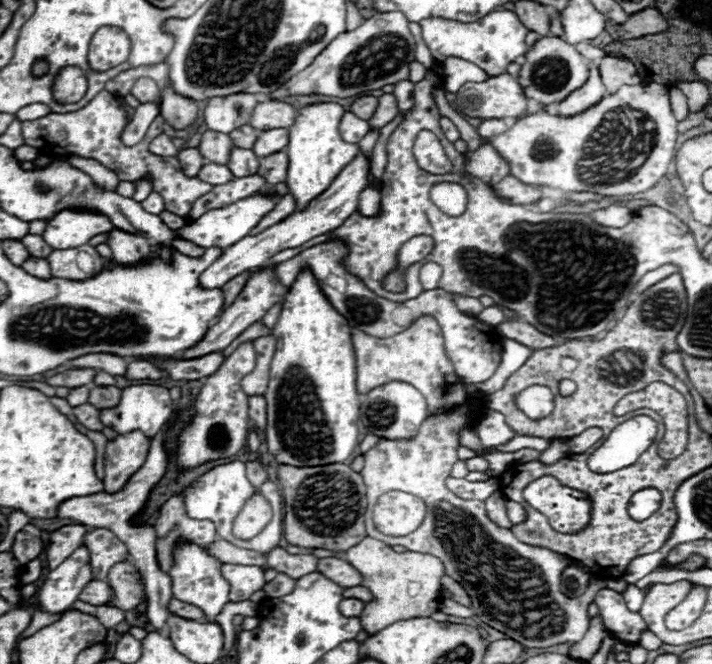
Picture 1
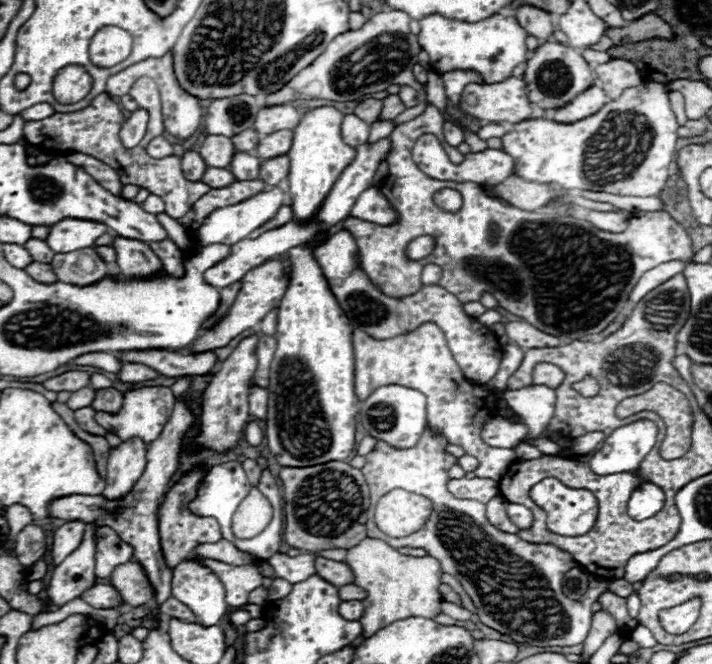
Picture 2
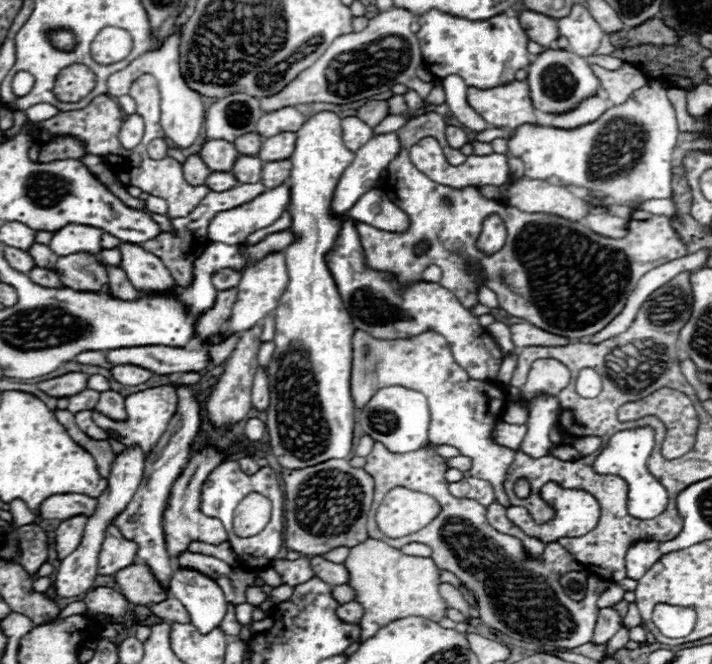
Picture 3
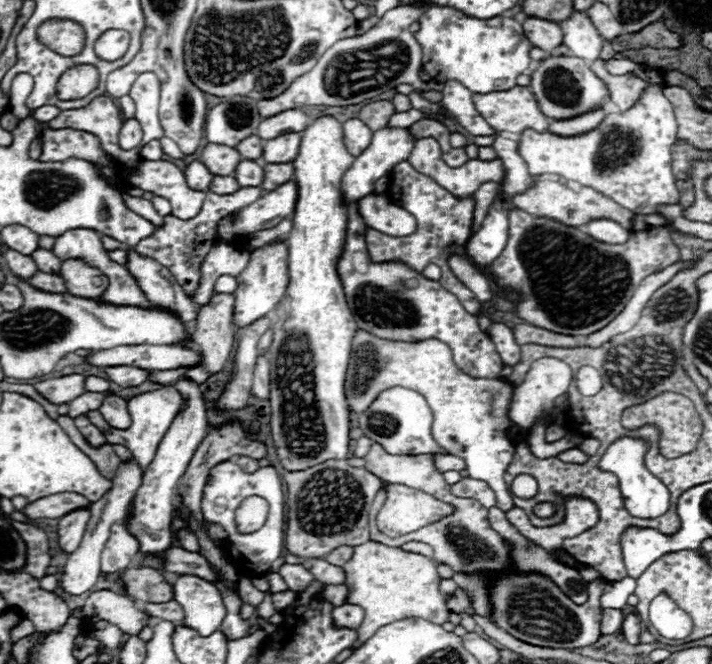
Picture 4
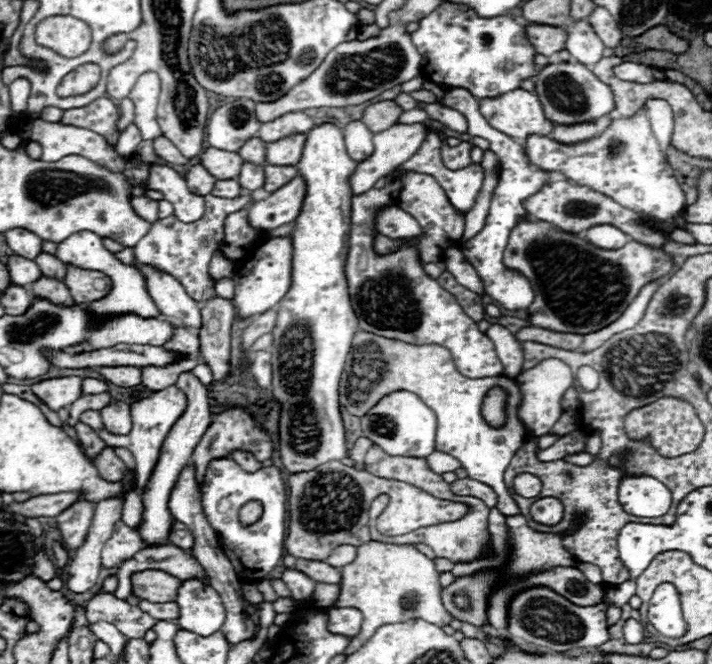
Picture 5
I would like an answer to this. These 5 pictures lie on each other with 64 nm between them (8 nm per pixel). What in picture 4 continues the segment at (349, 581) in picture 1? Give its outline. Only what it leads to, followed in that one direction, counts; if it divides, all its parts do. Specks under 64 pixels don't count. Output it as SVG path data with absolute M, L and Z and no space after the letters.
M302 560L302 566L322 584L344 584L344 570L326 560Z

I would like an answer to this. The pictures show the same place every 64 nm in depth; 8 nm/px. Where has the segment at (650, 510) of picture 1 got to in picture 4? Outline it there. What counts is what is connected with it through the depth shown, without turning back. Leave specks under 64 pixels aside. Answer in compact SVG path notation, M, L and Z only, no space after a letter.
M636 438L616 440L606 450L606 454L602 456L600 468L608 470L608 472L614 472L618 476L618 480L620 480L620 492L622 492L622 500L624 500L624 508L632 516L653 518L653 516L662 516L668 510L668 488L656 476L652 476L644 468L644 452L646 452L644 442L640 442Z

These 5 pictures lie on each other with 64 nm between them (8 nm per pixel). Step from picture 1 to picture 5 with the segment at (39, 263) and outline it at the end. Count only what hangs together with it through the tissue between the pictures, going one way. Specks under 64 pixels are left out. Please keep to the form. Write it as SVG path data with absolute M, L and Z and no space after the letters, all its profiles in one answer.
M42 276L42 280L36 280L34 284L30 284L28 290L34 292L34 296L44 298L44 300L48 300L52 304L58 304L58 306L74 306L74 300L72 300L66 284L60 282L60 280L50 280L50 278Z

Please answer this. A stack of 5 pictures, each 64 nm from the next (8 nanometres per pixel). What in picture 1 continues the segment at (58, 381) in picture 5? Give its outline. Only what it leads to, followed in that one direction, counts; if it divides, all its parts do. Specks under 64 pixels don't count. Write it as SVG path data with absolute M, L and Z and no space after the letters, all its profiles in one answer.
M82 368L82 370L66 370L62 374L56 374L52 378L48 378L46 382L50 386L66 386L66 388L78 388L78 386L86 386L94 380L96 370L92 368Z

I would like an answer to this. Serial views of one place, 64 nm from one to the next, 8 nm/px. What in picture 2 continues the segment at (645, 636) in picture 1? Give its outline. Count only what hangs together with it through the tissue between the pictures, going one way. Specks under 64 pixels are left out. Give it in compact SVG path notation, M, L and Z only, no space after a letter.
M638 624L638 626L634 628L634 632L630 634L630 640L634 640L634 642L636 642L640 648L650 648L650 646L658 644L658 642L654 640L652 632L650 632L648 628L644 628L642 624Z

